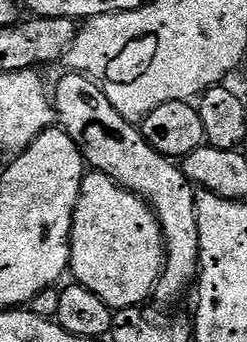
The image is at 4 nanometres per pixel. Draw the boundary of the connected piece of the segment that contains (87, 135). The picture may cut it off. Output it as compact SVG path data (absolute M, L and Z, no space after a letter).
M70 70L69 75L65 75L57 83L57 88L54 86L51 91L51 98L53 101L53 110L59 116L59 127L60 130L68 133L69 136L75 140L78 147L81 148L81 153L85 157L85 162L90 168L94 171L101 171L107 177L111 177L117 182L121 187L127 188L129 191L133 191L137 195L141 196L150 207L153 208L157 213L157 220L161 222L161 232L165 234L165 268L161 271L161 276L157 282L157 289L155 292L155 299L158 299L161 303L173 303L185 290L192 288L194 286L195 280L199 275L199 268L201 265L201 258L199 257L199 221L197 220L197 191L195 190L194 184L189 182L189 179L186 177L184 170L174 160L168 159L163 153L159 153L155 150L153 146L150 145L147 140L141 136L141 128L136 123L130 123L128 119L124 119L123 116L117 112L115 105L113 104L112 99L105 94L105 88L100 87L98 83L89 78L88 75L80 72Z

